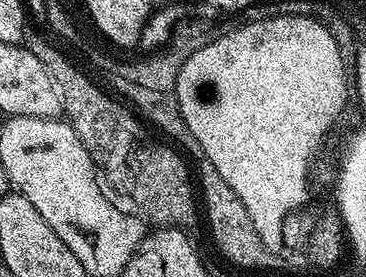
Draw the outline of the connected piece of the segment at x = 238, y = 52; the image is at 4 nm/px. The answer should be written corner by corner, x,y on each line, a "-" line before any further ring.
290,16
239,26
228,35
214,39
214,43
206,43
202,51
194,51
194,55
187,57
178,71
174,96
182,111
182,119
186,119
186,127
190,127
190,135
198,139
202,151
210,154
218,175
222,175
222,179
230,183
230,191
234,191
234,195
242,199
242,207
246,207
246,215
250,215
254,223
254,231
258,231
258,239
262,239
267,249
276,251
284,245
284,222
292,212
305,204
304,196
308,193
308,164
312,161
312,149
318,148
320,140
327,135
328,128
332,129
337,124
340,118
339,112
347,102
350,81
347,76
344,78
344,58
346,58
345,54
340,51
334,33
322,22
313,17

